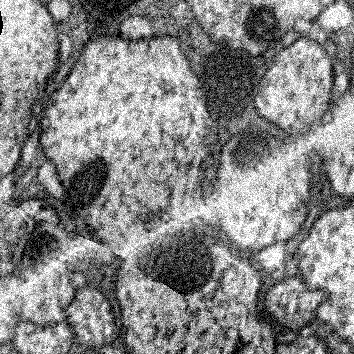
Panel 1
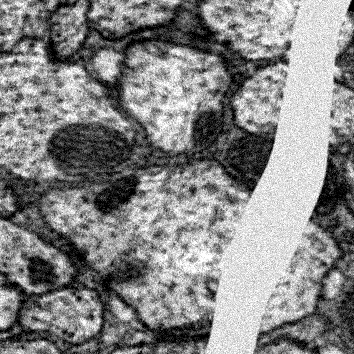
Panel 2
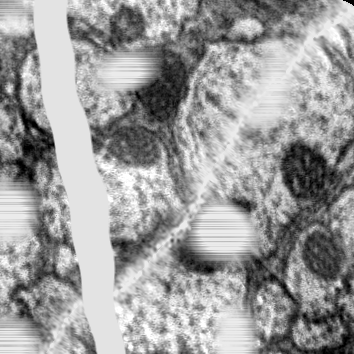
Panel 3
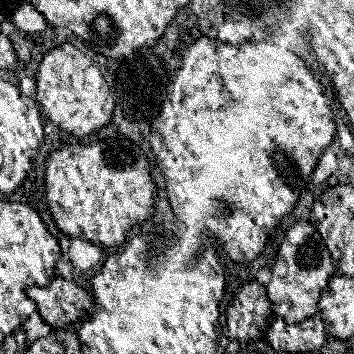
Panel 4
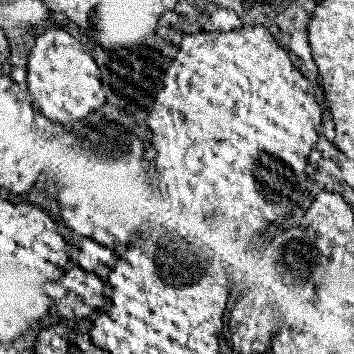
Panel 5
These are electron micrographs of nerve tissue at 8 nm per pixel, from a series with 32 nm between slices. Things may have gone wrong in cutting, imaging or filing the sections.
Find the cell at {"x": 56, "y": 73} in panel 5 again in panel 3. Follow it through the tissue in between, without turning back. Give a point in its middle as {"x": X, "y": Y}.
{"x": 86, "y": 84}

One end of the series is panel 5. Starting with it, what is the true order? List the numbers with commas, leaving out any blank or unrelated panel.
5, 3, 1, 4, 2

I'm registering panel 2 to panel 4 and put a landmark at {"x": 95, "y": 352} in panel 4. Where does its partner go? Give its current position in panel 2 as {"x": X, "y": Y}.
{"x": 19, "y": 50}

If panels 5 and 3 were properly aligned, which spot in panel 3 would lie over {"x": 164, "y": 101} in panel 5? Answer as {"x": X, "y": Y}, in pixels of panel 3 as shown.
{"x": 184, "y": 110}

